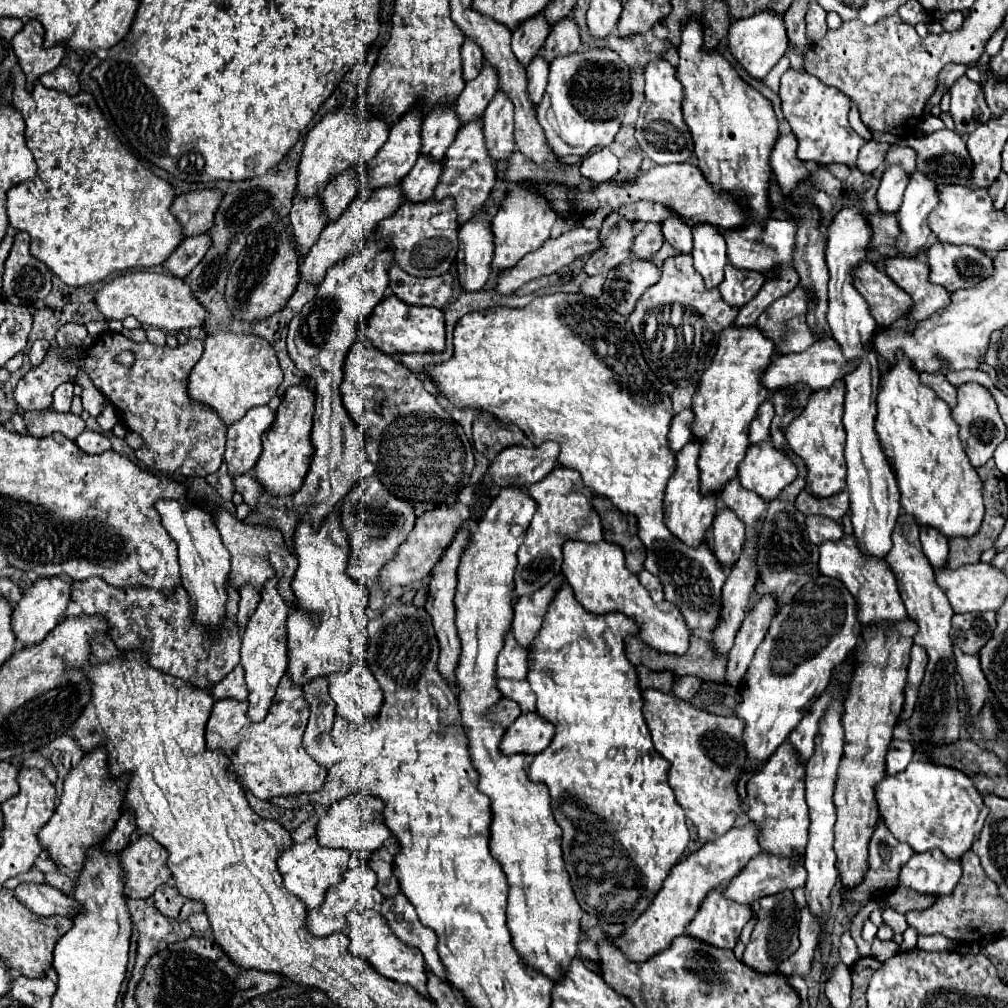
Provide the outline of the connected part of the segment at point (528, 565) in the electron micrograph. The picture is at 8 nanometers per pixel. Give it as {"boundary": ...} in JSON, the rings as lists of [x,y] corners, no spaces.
{"boundary":[[[568,467],[552,469],[542,481],[528,489],[530,497],[536,501],[534,519],[526,531],[526,541],[518,549],[518,565],[514,573],[514,601],[522,595],[532,595],[542,589],[552,577],[560,573],[562,555],[560,549],[566,541],[602,541],[602,523],[592,507],[592,491],[582,483],[580,473]]]}

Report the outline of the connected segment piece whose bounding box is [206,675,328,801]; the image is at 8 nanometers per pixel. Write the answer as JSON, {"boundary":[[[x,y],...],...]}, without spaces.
{"boundary":[[[288,675],[282,677],[270,713],[262,723],[250,723],[250,719],[246,719],[246,707],[246,701],[216,701],[206,725],[206,747],[212,751],[220,749],[228,757],[230,769],[236,773],[238,781],[258,799],[268,801],[282,795],[318,791],[326,781],[328,769],[318,765],[302,747],[302,733],[310,715],[310,705],[302,695],[302,687],[294,685]]]}

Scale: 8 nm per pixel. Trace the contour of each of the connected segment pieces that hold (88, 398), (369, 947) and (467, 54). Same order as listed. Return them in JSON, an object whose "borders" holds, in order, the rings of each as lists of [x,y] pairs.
{"borders":[[[[79,372],[75,383],[82,386],[82,403],[84,403],[84,409],[92,415],[92,417],[98,417],[104,409],[104,395],[94,387],[92,381],[85,373]]],[[[370,909],[370,911],[362,911],[362,913],[350,913],[346,916],[349,925],[348,937],[350,939],[350,944],[348,949],[352,955],[356,957],[362,957],[366,959],[368,963],[372,963],[372,967],[396,981],[396,983],[402,983],[402,985],[410,985],[414,987],[418,993],[426,995],[426,963],[424,963],[424,957],[422,953],[416,949],[416,947],[410,947],[400,941],[388,927],[386,923],[382,923],[382,915],[376,913],[376,909]]],[[[470,39],[464,41],[464,45],[462,45],[460,51],[462,51],[462,63],[464,63],[462,79],[464,81],[472,81],[482,71],[482,65],[484,65],[482,51],[478,51],[478,45],[476,43],[470,43]]]]}

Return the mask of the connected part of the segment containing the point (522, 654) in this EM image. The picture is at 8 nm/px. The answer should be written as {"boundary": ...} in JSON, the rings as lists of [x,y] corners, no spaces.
{"boundary":[[[508,629],[504,637],[504,649],[498,655],[496,677],[506,679],[526,679],[530,669],[530,647],[522,647],[516,639],[512,629]]]}

